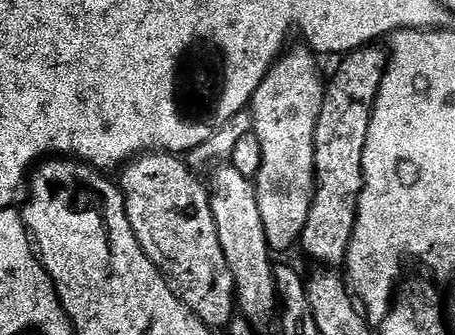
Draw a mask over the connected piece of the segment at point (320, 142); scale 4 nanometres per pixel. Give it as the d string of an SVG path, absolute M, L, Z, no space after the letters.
M379 43L362 45L360 49L346 54L335 69L331 81L326 82L321 103L321 115L317 115L317 127L313 135L315 152L315 194L309 207L309 219L305 219L303 234L298 244L316 261L319 267L339 267L347 260L347 248L353 239L357 223L359 196L363 190L363 152L369 135L369 123L375 113L375 100L381 87L381 79L387 70L388 50Z

